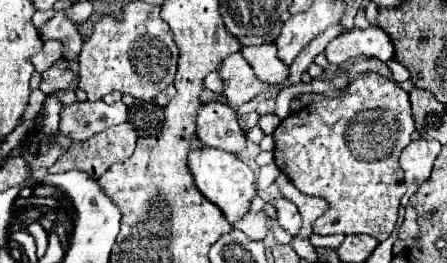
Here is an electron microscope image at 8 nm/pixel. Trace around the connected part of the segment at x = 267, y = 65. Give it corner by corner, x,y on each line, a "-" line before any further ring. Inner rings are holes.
275,43
243,45
241,55
253,67
257,77
267,81
267,83
283,83
289,75
289,67
285,63
281,63
277,57

